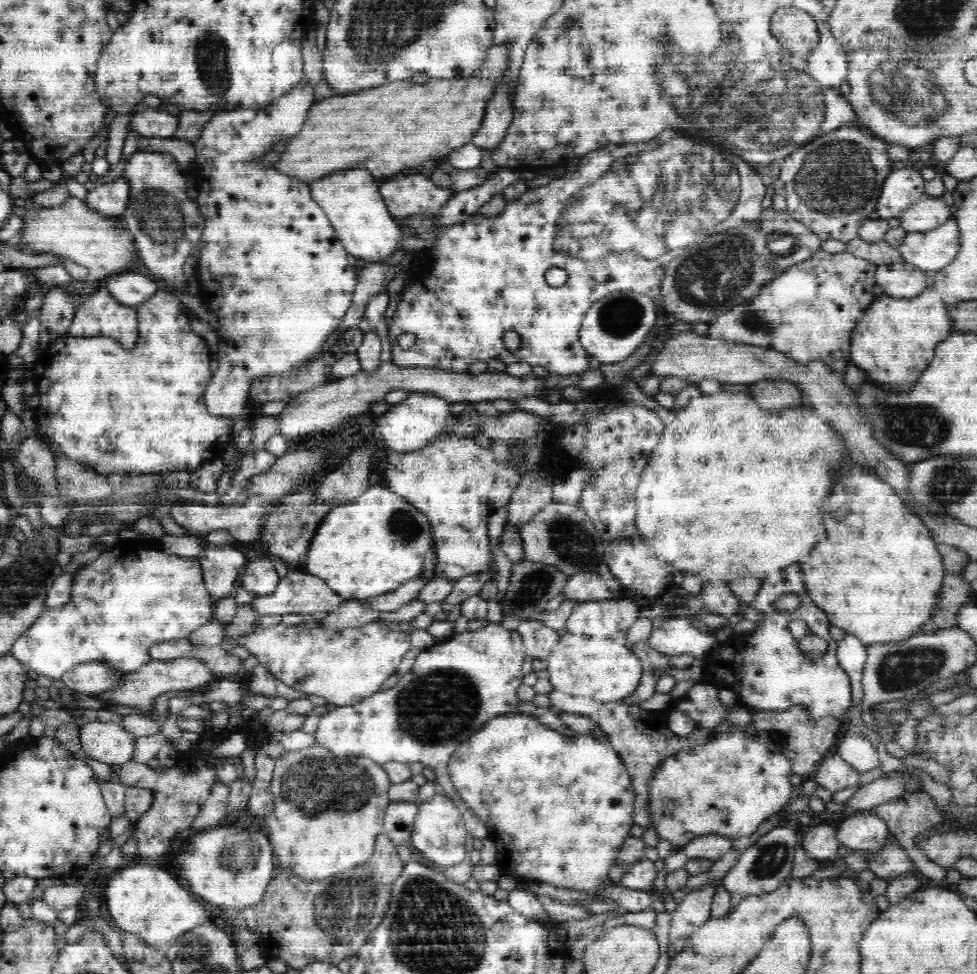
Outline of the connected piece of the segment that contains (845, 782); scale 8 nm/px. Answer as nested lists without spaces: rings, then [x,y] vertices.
[[[839,754],[828,755],[813,776],[818,786],[835,793],[843,788],[854,786],[858,783],[861,772],[840,758]]]

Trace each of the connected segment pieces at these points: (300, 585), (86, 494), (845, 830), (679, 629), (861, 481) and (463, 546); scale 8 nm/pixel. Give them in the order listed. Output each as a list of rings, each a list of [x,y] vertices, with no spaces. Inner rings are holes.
[[[289,570],[286,577],[281,578],[278,586],[272,594],[266,596],[256,596],[249,603],[254,617],[262,618],[264,616],[280,616],[288,614],[313,615],[315,613],[332,613],[338,608],[338,604],[345,602],[338,593],[332,592],[328,584],[322,580],[322,577],[314,576],[310,573],[301,573],[299,571]]]
[[[56,453],[53,457],[60,495],[66,495],[68,499],[79,503],[110,497],[124,482],[124,475],[112,473],[102,476],[90,468],[84,468],[82,464],[64,460],[64,457],[56,457]]]
[[[848,812],[836,827],[836,838],[844,852],[879,851],[890,836],[886,821],[870,812]]]
[[[674,617],[655,626],[647,639],[648,646],[666,656],[700,655],[715,642],[715,634],[701,632],[688,617]]]
[[[858,464],[852,466],[852,474],[844,478],[844,486],[836,490],[836,498],[832,498],[832,506],[828,506],[828,514],[824,514],[824,522],[828,522],[828,538],[824,538],[830,542],[828,550],[816,546],[808,558],[800,558],[800,566],[804,566],[804,578],[808,578],[808,594],[812,594],[816,606],[828,614],[831,626],[844,628],[866,646],[898,643],[921,632],[920,628],[938,613],[932,610],[941,609],[936,600],[942,596],[943,578],[947,574],[931,529],[910,511],[892,486],[880,482],[876,474],[864,474]]]
[[[444,434],[438,436],[432,444],[412,453],[392,451],[386,460],[384,486],[402,496],[412,506],[427,516],[432,526],[432,549],[436,553],[434,576],[455,582],[470,574],[489,570],[492,563],[490,538],[488,537],[487,523],[490,508],[506,508],[510,496],[518,488],[520,479],[518,470],[510,466],[510,446],[492,444],[488,450],[482,450],[474,438],[469,435]]]

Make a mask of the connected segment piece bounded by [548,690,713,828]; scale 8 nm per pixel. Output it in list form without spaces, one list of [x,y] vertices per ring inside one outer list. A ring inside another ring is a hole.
[[[553,690],[548,694],[553,706],[560,712],[587,716],[596,724],[599,736],[604,737],[618,752],[618,757],[626,765],[632,788],[636,790],[636,806],[632,815],[633,824],[644,828],[650,824],[647,807],[648,781],[657,766],[663,760],[674,756],[679,750],[689,749],[697,744],[706,742],[712,735],[708,728],[696,728],[686,738],[676,736],[664,723],[656,719],[656,711],[640,708],[638,705],[627,705],[618,701],[598,702],[592,698],[570,696],[565,692]]]

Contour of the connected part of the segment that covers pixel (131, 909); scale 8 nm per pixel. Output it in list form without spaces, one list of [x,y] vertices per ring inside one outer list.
[[[152,861],[118,868],[116,874],[112,872],[108,877],[105,895],[110,918],[118,928],[139,935],[156,949],[164,949],[171,940],[211,920],[204,913],[208,905],[181,884],[171,870],[157,866]]]

